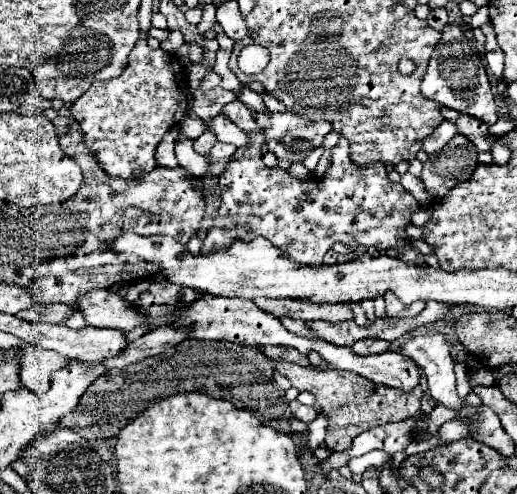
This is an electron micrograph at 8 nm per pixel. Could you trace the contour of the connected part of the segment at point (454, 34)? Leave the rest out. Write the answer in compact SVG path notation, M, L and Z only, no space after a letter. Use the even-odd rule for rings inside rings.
M447 24L443 28L441 42L431 54L427 72L421 82L421 94L433 102L439 102L445 108L453 108L461 114L469 114L487 124L495 124L499 118L497 102L491 92L491 82L487 78L483 58L485 54L477 48L477 40L471 30L465 30L457 24Z

